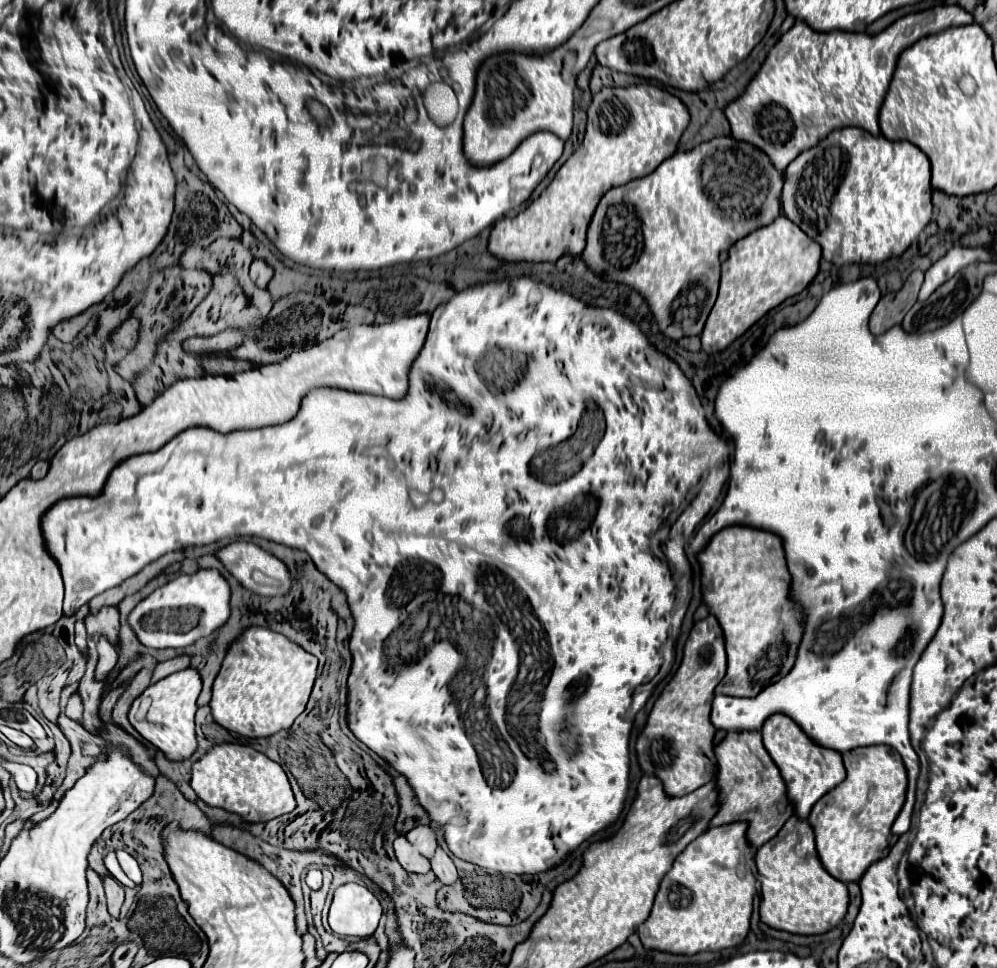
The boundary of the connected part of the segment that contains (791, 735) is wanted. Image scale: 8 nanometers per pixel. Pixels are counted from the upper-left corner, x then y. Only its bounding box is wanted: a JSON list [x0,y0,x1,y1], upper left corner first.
[762,714,846,820]

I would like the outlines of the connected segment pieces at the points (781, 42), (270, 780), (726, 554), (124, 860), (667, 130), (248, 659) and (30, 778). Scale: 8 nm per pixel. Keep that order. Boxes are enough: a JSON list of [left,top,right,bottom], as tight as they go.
[[724,4,974,170],[192,744,296,824],[698,526,802,698],[116,850,142,884],[488,84,688,262],[212,628,318,738],[4,762,36,794]]

